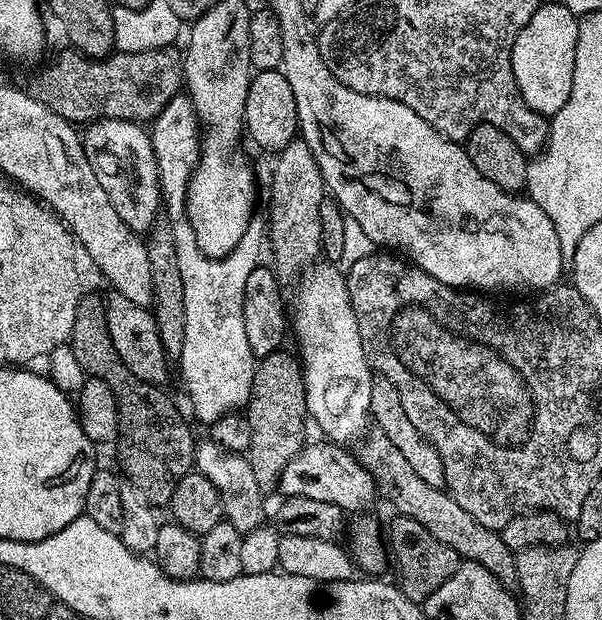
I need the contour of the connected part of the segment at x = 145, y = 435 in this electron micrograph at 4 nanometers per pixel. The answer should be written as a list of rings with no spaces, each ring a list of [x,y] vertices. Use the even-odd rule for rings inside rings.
[[[87,294],[80,298],[69,346],[84,376],[105,381],[115,394],[119,406],[118,470],[137,485],[156,508],[166,508],[181,477],[194,468],[196,436],[191,436],[186,421],[179,416],[174,401],[163,392],[164,388],[133,377],[121,357],[117,357],[117,349],[113,349],[109,337],[107,309],[102,298]]]

